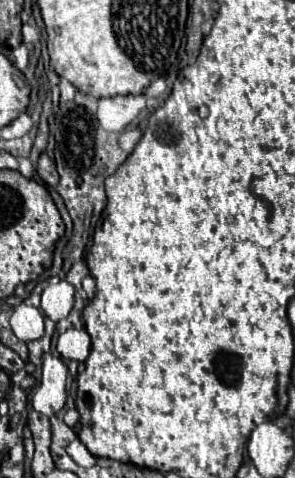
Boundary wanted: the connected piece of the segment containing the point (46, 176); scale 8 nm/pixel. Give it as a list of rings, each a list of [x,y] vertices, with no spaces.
[[[43,152],[41,158],[39,158],[37,174],[39,174],[39,178],[41,178],[47,186],[51,186],[51,188],[55,188],[55,186],[59,184],[59,174],[57,174],[57,170],[55,170],[55,164],[49,160],[49,156],[47,156],[45,152]]]

